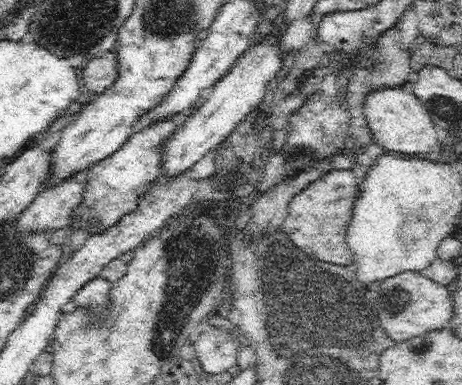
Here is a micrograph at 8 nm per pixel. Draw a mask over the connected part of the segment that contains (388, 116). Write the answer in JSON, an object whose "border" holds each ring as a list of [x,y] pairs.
{"border":[[[402,88],[373,90],[366,96],[364,113],[372,132],[372,142],[385,151],[417,157],[434,157],[440,152],[442,143],[438,139],[437,125],[413,93],[405,93]]]}

